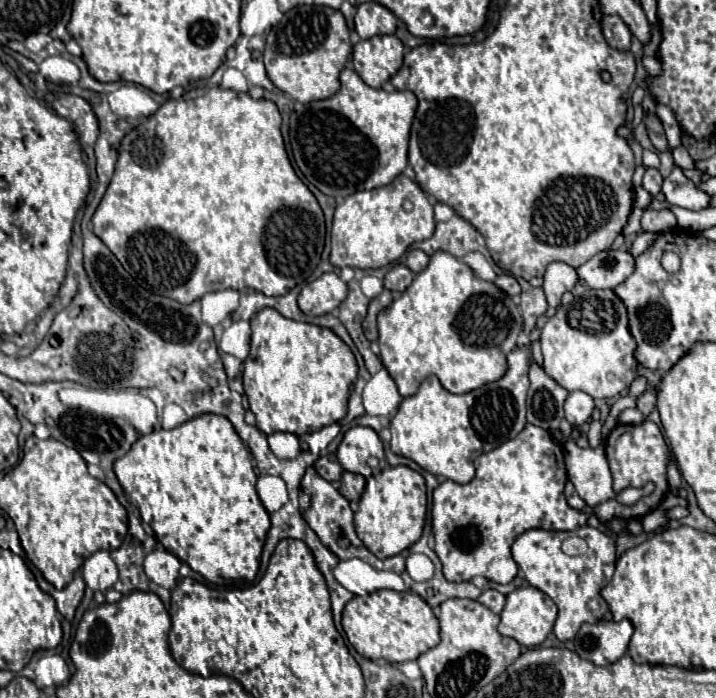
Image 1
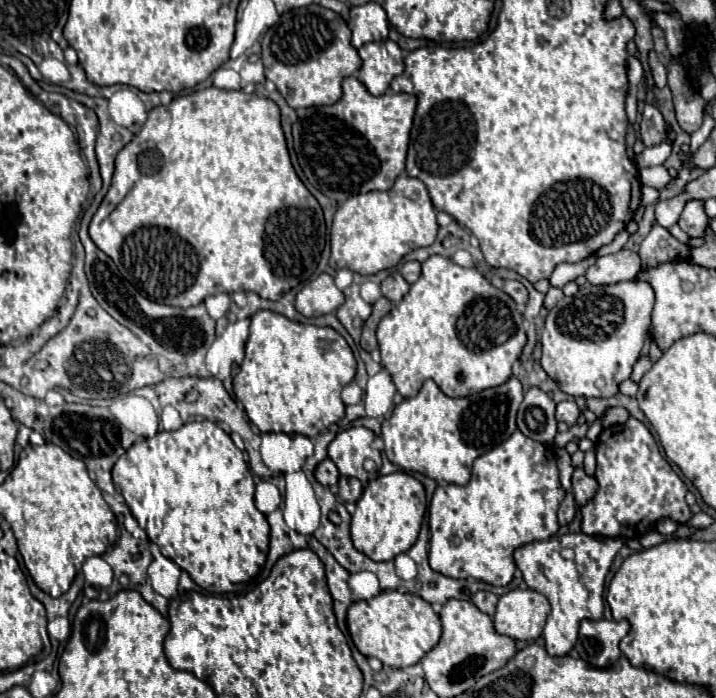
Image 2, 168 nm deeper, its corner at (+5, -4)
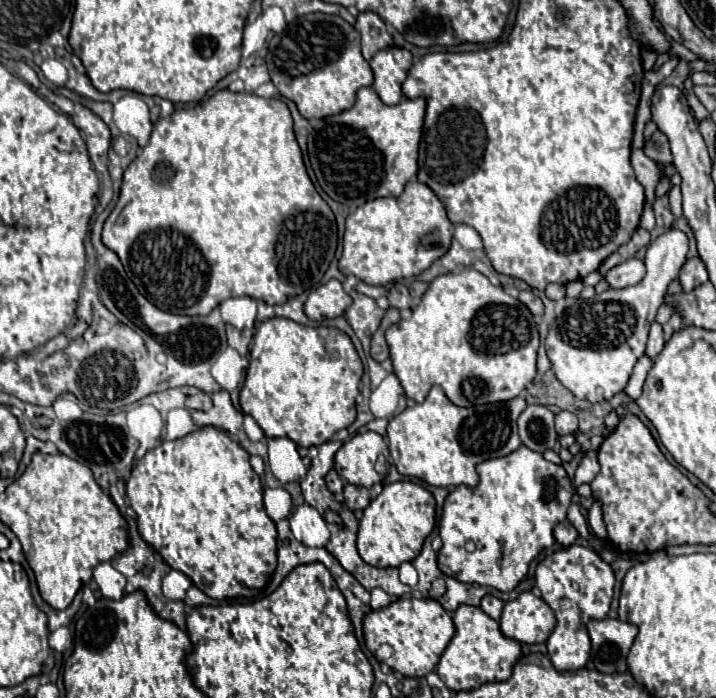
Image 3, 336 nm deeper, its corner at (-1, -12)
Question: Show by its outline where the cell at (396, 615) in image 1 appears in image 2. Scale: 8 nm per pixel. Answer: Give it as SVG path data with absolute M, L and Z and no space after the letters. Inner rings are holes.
M383 590L371 600L355 602L347 612L347 626L363 656L375 656L389 668L407 668L421 662L441 638L441 620L431 604L417 594L399 590Z

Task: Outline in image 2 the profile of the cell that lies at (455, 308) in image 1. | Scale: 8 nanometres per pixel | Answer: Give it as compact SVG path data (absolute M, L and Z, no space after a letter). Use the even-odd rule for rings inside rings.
M431 256L421 264L421 276L415 284L411 284L409 294L379 322L377 340L381 364L391 372L395 388L401 396L415 396L423 382L433 378L447 396L455 398L471 396L507 382L513 362L521 358L527 336L517 304L509 294L487 282L477 268L463 268L449 258Z

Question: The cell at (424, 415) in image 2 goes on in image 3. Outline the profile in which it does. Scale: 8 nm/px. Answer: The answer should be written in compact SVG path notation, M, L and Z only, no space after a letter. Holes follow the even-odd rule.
M433 386L425 402L415 404L411 408L405 408L401 414L393 416L387 426L387 440L389 440L389 450L391 458L403 476L419 478L425 480L431 486L459 486L465 484L469 488L475 488L479 484L479 476L475 472L475 466L489 460L489 458L499 458L507 456L513 450L521 446L521 440L517 436L517 416L525 410L527 402L517 396L507 402L497 402L497 404L485 404L477 408L459 408L455 406L441 388Z

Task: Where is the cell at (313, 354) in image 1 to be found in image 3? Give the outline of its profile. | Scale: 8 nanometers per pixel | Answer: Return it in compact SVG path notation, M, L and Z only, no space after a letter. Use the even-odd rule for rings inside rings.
M269 318L261 322L261 326L255 332L249 350L247 378L241 388L239 402L243 412L255 418L255 422L263 428L267 438L289 438L303 448L321 446L337 430L353 424L355 398L359 394L361 376L363 364L345 332L327 326L303 326L287 318Z

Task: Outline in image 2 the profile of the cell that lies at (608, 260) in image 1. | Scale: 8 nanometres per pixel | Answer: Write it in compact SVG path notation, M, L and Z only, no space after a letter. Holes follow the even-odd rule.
M627 248L619 250L617 254L609 254L599 258L587 272L587 280L595 286L601 284L617 284L623 280L633 280L641 270L641 260L637 252Z

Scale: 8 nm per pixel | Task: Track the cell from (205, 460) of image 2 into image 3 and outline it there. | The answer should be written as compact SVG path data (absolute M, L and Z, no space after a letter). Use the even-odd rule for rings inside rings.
M205 426L205 428L195 430L195 432L187 434L185 438L179 438L179 440L173 440L173 442L163 440L157 448L149 450L131 470L131 476L127 480L127 500L129 500L129 506L137 512L137 528L139 528L139 534L143 536L143 540L147 544L151 544L173 570L179 570L185 576L189 576L191 582L211 598L217 598L217 600L237 598L237 596L243 596L243 590L245 590L245 596L253 596L253 590L261 590L269 582L271 574L275 572L275 566L277 566L277 530L275 530L273 520L265 514L265 508L263 508L261 478L253 472L253 468L249 464L247 450L241 448L235 440L231 440L225 432L221 432L217 428Z

